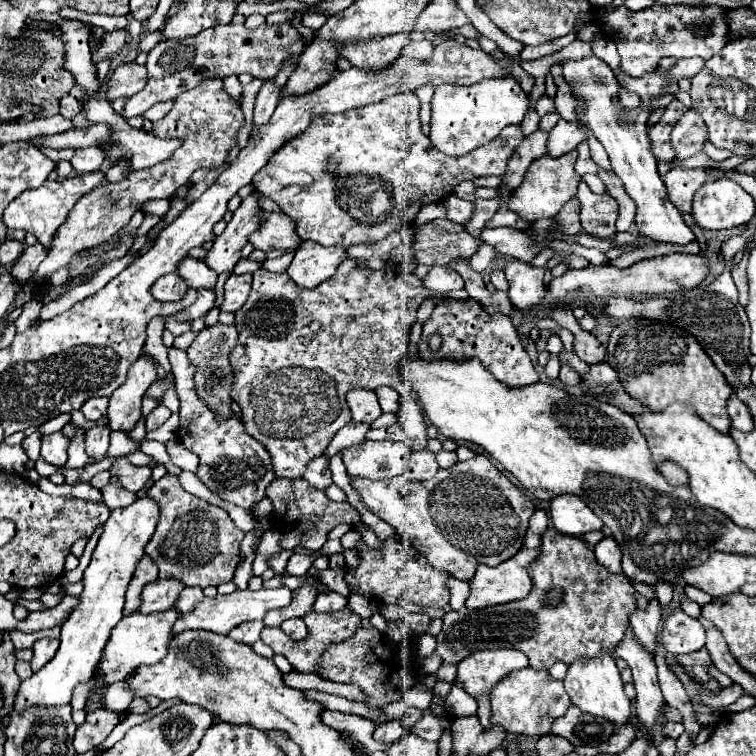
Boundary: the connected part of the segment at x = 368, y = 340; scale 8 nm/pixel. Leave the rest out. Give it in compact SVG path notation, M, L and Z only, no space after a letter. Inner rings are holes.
M349 257L337 267L337 273L331 279L315 289L297 287L287 273L271 273L265 269L253 273L251 295L245 307L235 313L239 345L231 351L231 367L235 373L231 397L241 405L245 431L259 439L271 453L277 477L299 479L303 477L307 463L323 455L333 435L351 421L345 395L353 387L377 389L379 385L389 385L397 389L397 423L407 433L407 445L411 449L423 449L427 445L427 425L417 395L399 375L405 352L409 352L409 335L415 325L415 313L427 299L433 299L435 305L447 301L447 297L433 295L425 287L407 285L403 281L399 283L397 271L383 259Z

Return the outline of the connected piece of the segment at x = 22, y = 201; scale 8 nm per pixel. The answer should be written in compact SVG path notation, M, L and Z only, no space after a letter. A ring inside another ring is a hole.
M95 171L95 173L87 173L87 175L75 175L75 177L67 177L67 179L57 179L57 181L45 181L39 189L31 189L31 191L23 191L19 197L15 197L7 211L3 213L3 221L9 229L23 229L27 233L33 233L47 249L51 247L51 239L57 231L57 227L65 221L67 213L73 209L73 205L87 195L91 189L95 189L97 185L101 185L105 181L105 173L103 171Z

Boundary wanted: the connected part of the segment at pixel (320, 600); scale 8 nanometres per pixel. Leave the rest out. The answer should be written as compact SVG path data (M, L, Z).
M331 591L331 593L317 595L315 605L313 605L313 611L315 613L329 613L329 611L339 611L345 605L347 605L347 597Z

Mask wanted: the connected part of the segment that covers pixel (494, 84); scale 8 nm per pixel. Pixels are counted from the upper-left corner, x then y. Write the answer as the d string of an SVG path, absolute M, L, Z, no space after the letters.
M513 77L485 79L475 85L455 85L445 83L435 87L431 99L431 143L451 157L463 157L477 147L495 139L503 127L521 123L529 109L529 97L523 93L521 85Z

